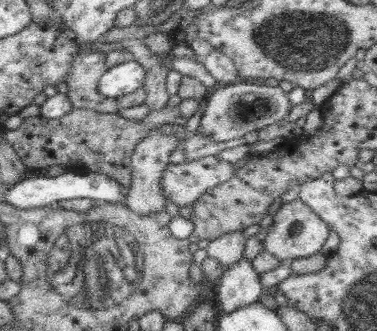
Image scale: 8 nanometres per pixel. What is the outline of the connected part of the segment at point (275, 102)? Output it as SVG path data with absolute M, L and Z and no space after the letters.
M244 82L220 86L217 90L207 95L207 107L200 120L200 133L215 142L235 140L265 126L275 124L286 119L292 106L288 94L278 86L257 85L253 82Z

